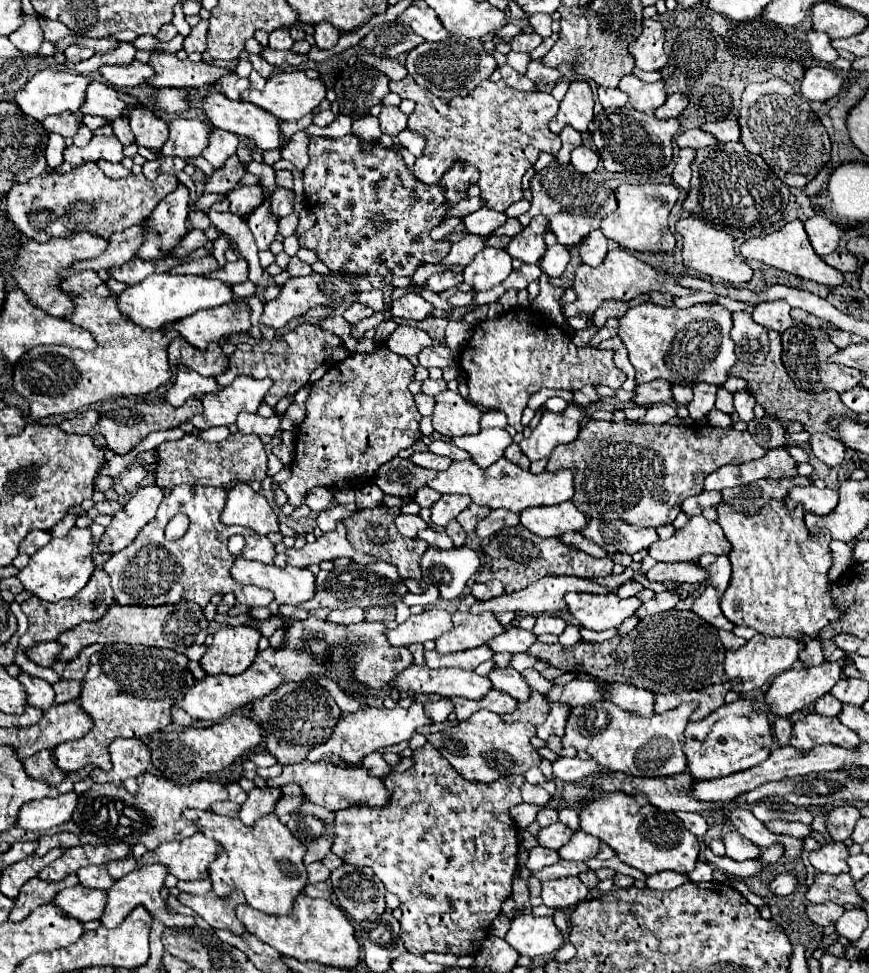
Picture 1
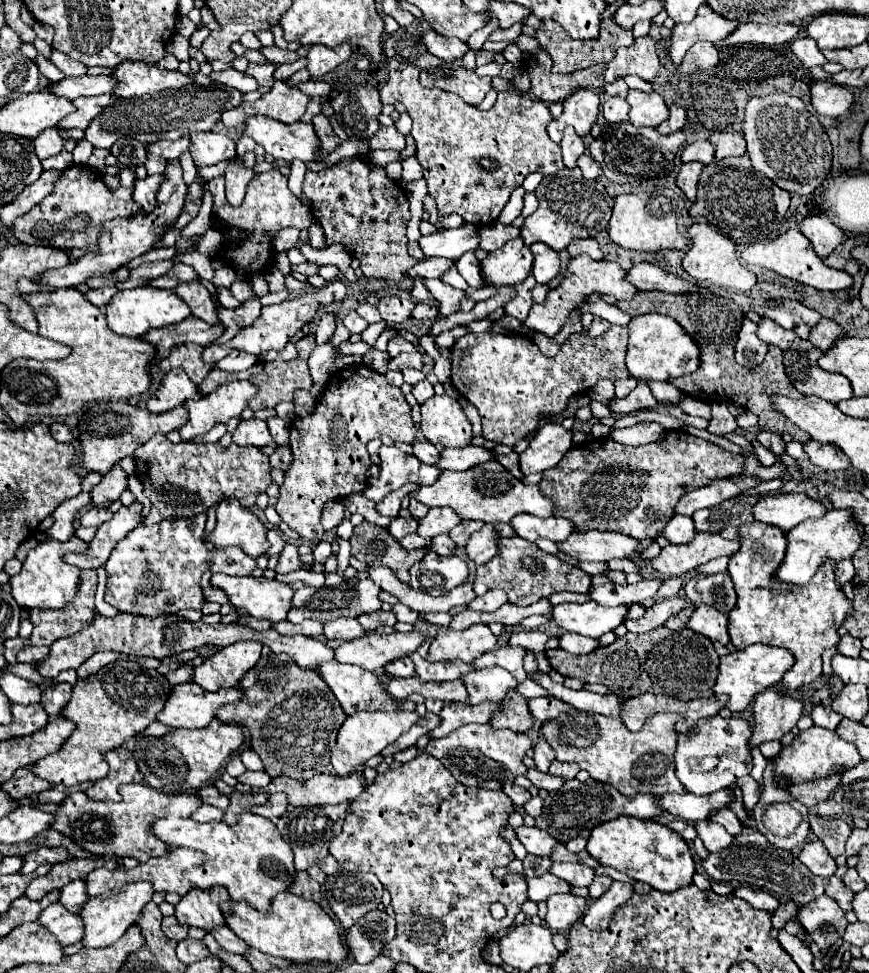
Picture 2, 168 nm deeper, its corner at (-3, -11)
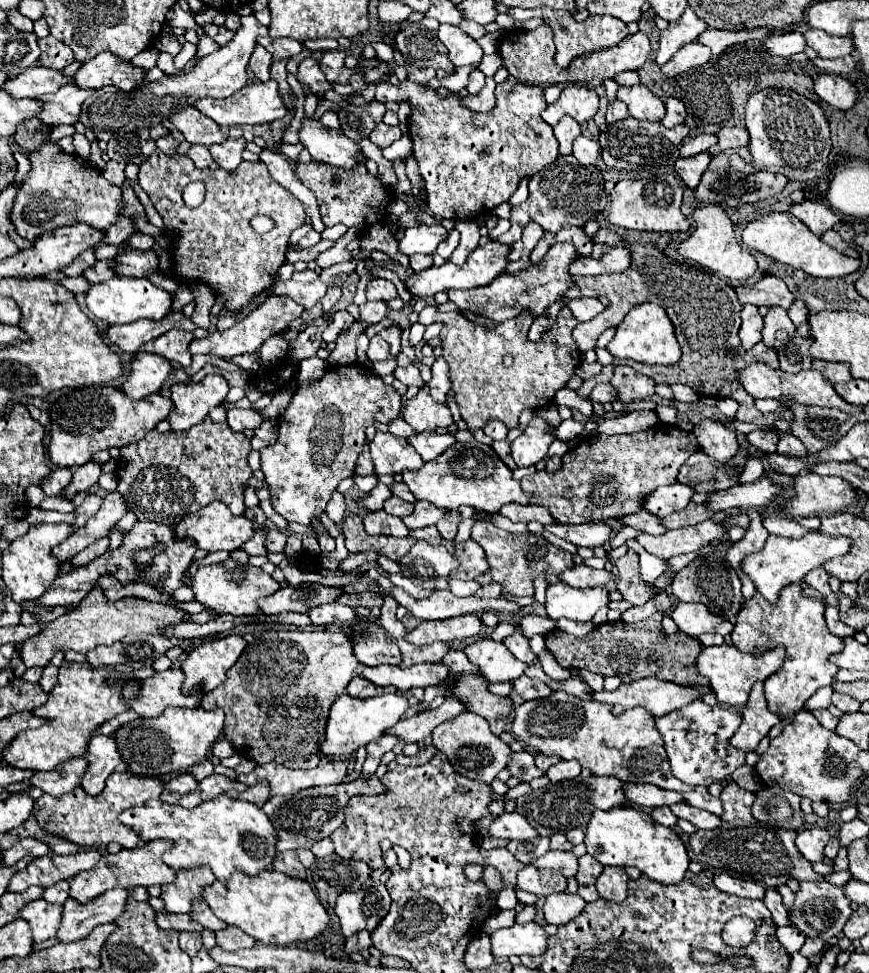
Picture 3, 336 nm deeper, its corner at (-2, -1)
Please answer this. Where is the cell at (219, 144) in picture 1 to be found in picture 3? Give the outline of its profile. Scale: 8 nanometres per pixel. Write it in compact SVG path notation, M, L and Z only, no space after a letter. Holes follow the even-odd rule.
M175 107L169 115L169 121L183 133L185 141L201 143L201 145L213 145L225 141L219 125L199 113L193 107Z

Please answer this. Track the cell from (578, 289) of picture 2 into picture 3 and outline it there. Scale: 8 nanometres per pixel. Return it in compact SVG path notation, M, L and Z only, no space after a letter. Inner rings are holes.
M555 243L549 247L545 257L537 265L529 265L527 269L509 275L501 273L493 283L479 287L479 289L467 289L467 291L449 291L449 301L455 303L459 309L471 311L475 315L487 317L491 321L507 321L517 317L523 309L531 309L533 315L543 315L545 307L559 299L567 291L567 267L577 259L577 251L571 243Z

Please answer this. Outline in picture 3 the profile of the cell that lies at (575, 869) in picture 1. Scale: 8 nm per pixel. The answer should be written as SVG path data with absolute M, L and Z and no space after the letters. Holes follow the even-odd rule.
M525 865L517 873L517 889L533 893L537 897L547 897L551 893L561 893L567 889L567 879L553 869L535 869Z

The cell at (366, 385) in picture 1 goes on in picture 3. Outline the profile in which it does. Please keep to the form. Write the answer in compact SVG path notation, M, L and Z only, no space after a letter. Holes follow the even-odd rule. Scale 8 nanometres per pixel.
M363 365L331 367L321 379L301 383L289 407L277 419L277 441L259 451L273 509L287 521L309 525L313 515L325 511L339 481L353 477L357 457L363 451L365 427L397 417L401 417L399 393Z

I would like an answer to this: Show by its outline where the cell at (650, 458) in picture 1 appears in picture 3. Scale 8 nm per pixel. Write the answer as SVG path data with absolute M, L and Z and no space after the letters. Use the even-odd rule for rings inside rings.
M657 423L657 425L653 425L653 429L631 433L631 435L591 435L591 437L583 439L583 443L579 443L577 447L573 447L571 451L567 451L563 455L561 471L555 471L555 473L537 471L529 477L523 477L521 485L525 491L531 493L531 503L547 507L557 523L571 525L571 523L615 519L615 517L623 517L627 513L641 511L643 497L647 493L655 491L661 485L675 483L679 467L697 449L699 449L699 445L691 431L681 431L667 423Z

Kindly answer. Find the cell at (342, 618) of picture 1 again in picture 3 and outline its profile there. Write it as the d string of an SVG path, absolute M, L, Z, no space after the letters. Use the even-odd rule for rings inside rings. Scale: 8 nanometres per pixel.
M327 603L327 605L319 605L315 609L311 609L309 613L309 619L313 625L341 625L341 627L347 627L355 621L355 611L347 605L341 605L341 603Z

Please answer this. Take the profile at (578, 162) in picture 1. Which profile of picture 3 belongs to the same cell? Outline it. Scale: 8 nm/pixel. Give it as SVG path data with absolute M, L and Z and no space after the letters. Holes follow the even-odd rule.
M579 135L573 141L573 157L581 163L581 165L593 165L599 157L599 143L595 139L589 139L585 135Z

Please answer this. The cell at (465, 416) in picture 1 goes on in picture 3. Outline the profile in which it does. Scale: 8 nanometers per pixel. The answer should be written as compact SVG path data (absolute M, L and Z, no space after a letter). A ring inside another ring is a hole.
M423 385L413 399L407 399L403 403L401 417L415 431L435 431L439 427L449 427L453 423L449 407L433 401L427 385Z

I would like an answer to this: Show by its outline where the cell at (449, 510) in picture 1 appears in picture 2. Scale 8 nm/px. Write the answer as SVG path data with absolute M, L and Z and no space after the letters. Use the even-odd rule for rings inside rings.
M438 507L438 509L430 509L428 515L420 521L418 531L422 537L426 539L434 539L440 533L448 533L452 527L456 527L462 519L450 509L450 507Z

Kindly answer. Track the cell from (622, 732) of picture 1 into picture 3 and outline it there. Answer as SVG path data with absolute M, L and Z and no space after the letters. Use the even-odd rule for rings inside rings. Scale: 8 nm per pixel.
M559 691L515 707L511 731L519 741L525 743L525 747L543 755L577 759L581 767L589 769L593 775L609 775L617 777L619 781L633 783L651 783L661 789L681 793L683 799L697 809L705 809L715 815L723 813L721 799L709 795L707 787L691 787L671 775L655 719L643 707L633 707L621 715L613 715L611 705L607 703L587 701Z

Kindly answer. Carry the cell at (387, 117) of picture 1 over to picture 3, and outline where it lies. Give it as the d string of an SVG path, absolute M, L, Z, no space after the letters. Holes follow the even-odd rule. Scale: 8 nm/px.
M379 123L379 125L371 131L371 135L369 135L371 143L375 143L379 149L389 147L389 145L391 145L393 141L397 141L399 137L401 137L399 127L389 127L389 125L385 125L385 123Z

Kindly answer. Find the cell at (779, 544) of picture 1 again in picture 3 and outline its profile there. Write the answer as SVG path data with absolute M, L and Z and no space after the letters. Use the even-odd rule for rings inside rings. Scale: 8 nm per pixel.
M801 583L785 587L775 605L767 603L759 593L743 605L737 615L735 629L731 633L733 645L751 655L761 655L775 647L785 647L785 661L779 671L775 671L765 681L765 697L769 709L783 719L793 719L803 703L823 685L831 685L837 675L837 665L829 661L831 655L841 653L843 641L835 637L825 623L823 603L801 595Z

